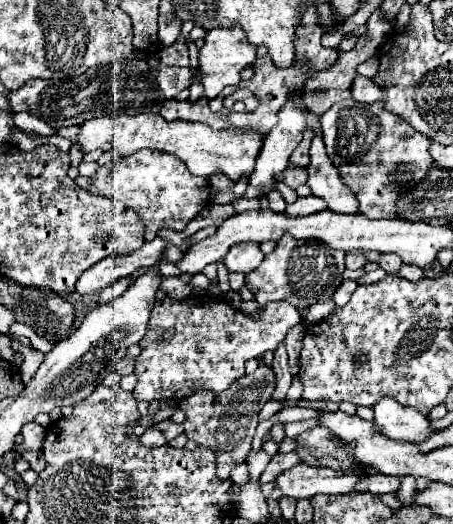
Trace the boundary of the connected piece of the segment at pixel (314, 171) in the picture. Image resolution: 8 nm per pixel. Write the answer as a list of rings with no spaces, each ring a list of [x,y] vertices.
[[[309,112],[309,126],[315,130],[311,164],[309,164],[309,180],[307,180],[311,194],[323,198],[329,204],[329,210],[333,212],[341,212],[341,214],[359,212],[359,202],[355,194],[351,194],[351,188],[343,184],[343,180],[339,178],[339,172],[335,170],[331,158],[325,152],[321,128],[319,128],[319,116]]]

